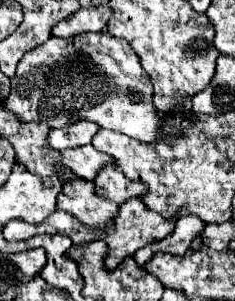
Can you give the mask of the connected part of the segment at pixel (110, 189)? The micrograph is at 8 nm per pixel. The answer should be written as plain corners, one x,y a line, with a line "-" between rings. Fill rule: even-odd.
105,166
97,174
93,184
95,184
95,194
99,198
111,200
115,204
123,204
129,198
145,194
145,186
141,182
129,180
117,166

